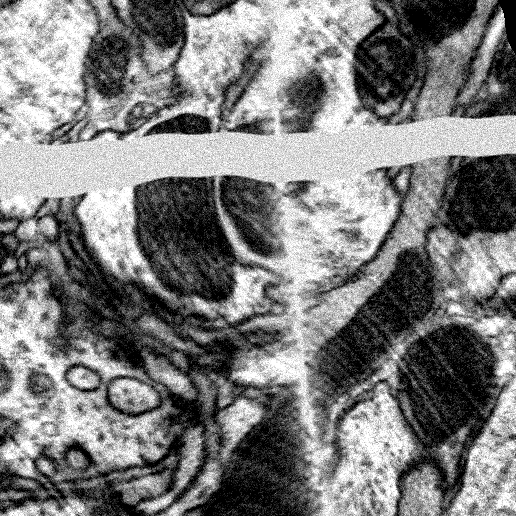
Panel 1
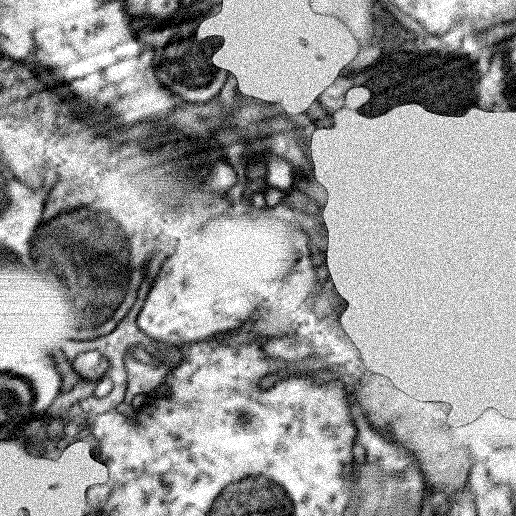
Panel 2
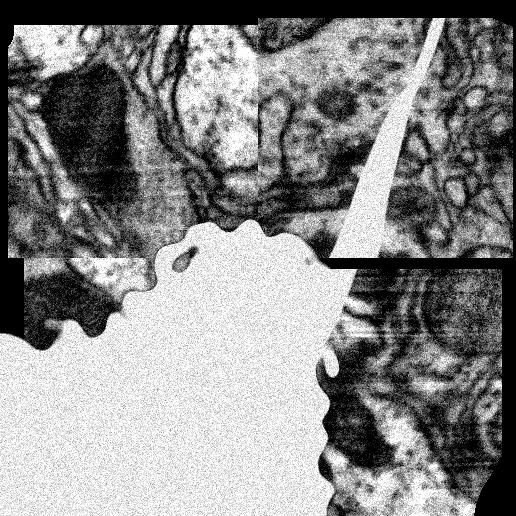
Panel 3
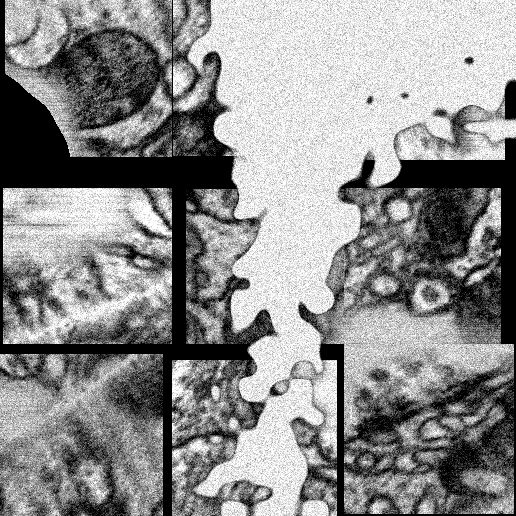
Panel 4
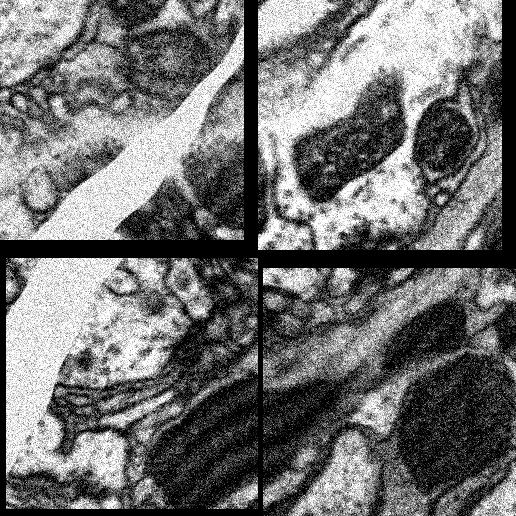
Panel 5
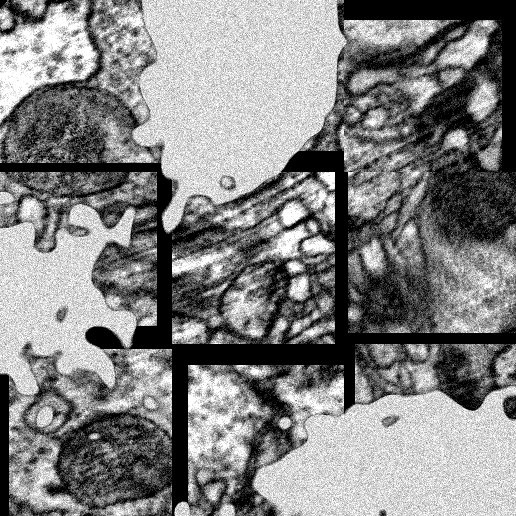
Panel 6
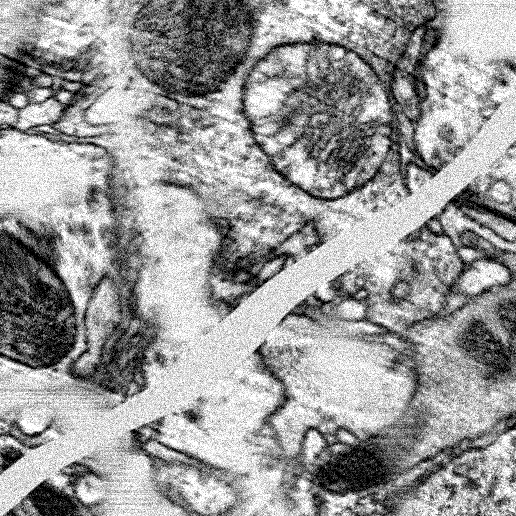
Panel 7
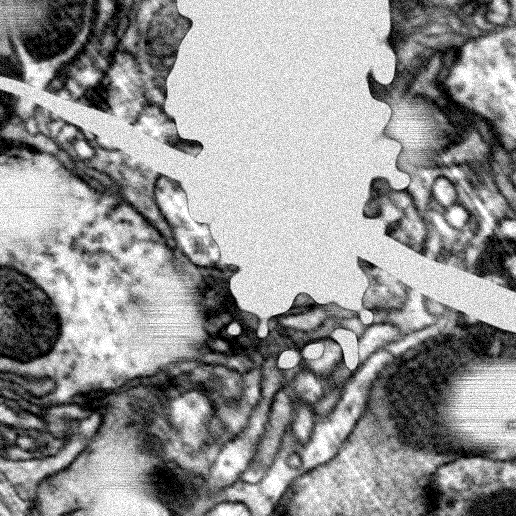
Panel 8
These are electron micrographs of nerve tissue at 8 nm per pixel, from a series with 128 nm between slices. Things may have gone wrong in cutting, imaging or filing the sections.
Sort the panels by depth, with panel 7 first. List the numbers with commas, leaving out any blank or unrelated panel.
7, 4, 6, 8, 2, 3, 5, 1

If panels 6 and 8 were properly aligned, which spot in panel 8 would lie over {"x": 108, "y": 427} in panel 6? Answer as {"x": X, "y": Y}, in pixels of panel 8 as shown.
{"x": 18, "y": 277}

